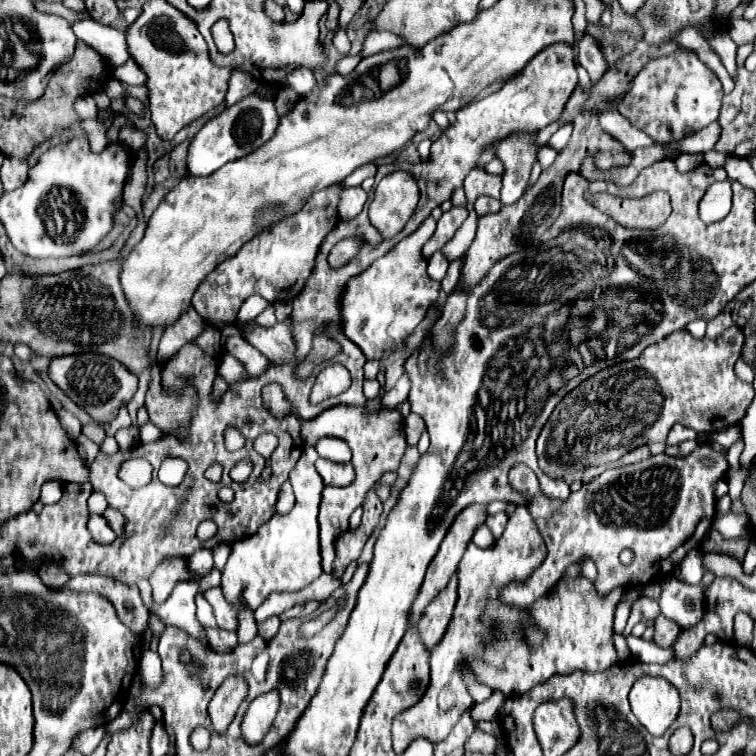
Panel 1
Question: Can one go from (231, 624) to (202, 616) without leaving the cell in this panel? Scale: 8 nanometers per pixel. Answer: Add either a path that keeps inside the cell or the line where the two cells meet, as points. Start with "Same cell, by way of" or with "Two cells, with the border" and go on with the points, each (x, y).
Two cells, with the border (202, 593), (202, 595), (205, 597), (205, 600), (209, 602), (210, 607), (213, 609), (213, 614), (215, 620), (217, 621), (218, 627)

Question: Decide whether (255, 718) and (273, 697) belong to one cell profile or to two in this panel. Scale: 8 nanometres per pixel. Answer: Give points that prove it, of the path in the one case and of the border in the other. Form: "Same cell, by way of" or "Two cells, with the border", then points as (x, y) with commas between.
Same cell, by way of (262, 707)

